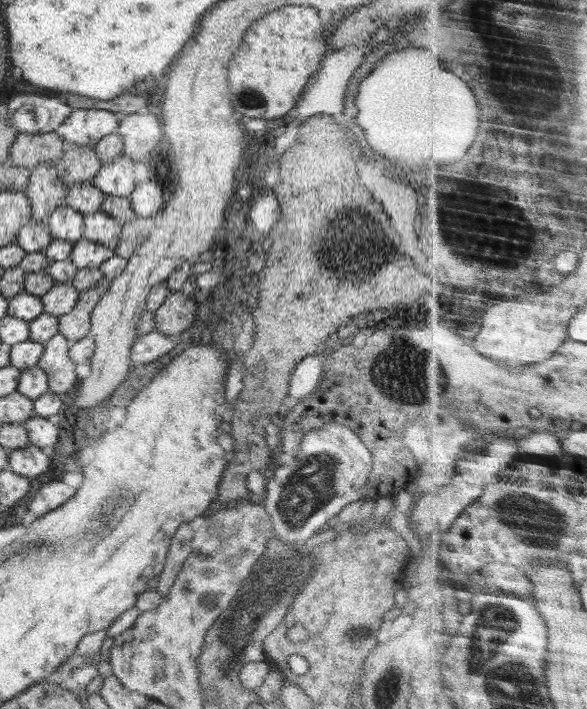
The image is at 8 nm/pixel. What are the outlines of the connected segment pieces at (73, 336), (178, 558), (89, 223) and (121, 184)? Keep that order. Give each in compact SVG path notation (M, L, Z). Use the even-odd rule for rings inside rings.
M103 277L98 283L81 293L70 312L58 316L59 333L71 343L89 336L92 311L109 287L110 281L111 279Z
M185 522L174 533L167 552L167 559L159 578L160 584L155 589L158 593L165 595L172 589L184 561L189 557L189 552L193 549L195 526L196 524Z
M102 210L84 219L83 238L115 249L120 242L122 222Z
M118 155L112 162L102 163L96 176L90 181L105 195L129 198L136 188L134 163L127 155Z

